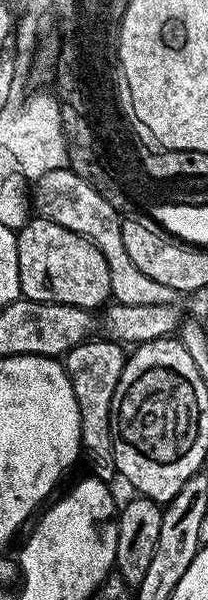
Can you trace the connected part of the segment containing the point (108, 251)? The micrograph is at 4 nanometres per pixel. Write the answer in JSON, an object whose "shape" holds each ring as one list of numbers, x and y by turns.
{"shape":[[70,168,43,174,34,182,31,193,32,204,40,218,53,221,71,232,85,236,101,249,109,269,110,291,114,302,125,305,174,304,177,293,167,285,158,284,145,273,141,273,126,252,121,236,122,214,118,207,110,205,88,182,77,177]]}

